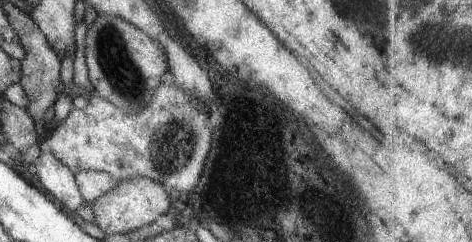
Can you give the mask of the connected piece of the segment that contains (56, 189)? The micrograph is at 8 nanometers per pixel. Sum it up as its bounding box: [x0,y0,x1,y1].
[28,148,86,211]

